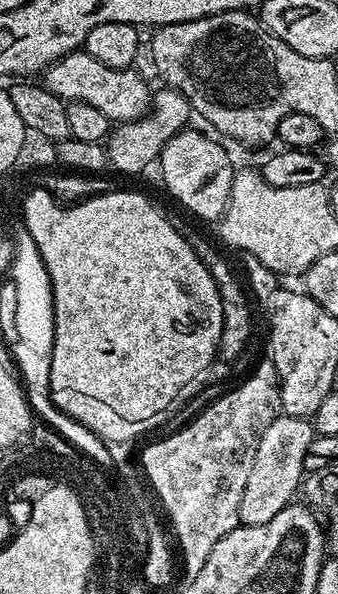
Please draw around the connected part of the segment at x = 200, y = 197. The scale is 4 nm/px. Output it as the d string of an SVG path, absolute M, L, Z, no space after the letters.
M194 127L181 129L176 135L172 135L172 139L168 139L168 143L164 143L156 165L157 168L162 168L162 181L166 184L167 191L188 212L195 213L206 221L217 222L228 207L236 165L230 162L225 147L221 145L223 142L210 137L197 133Z

